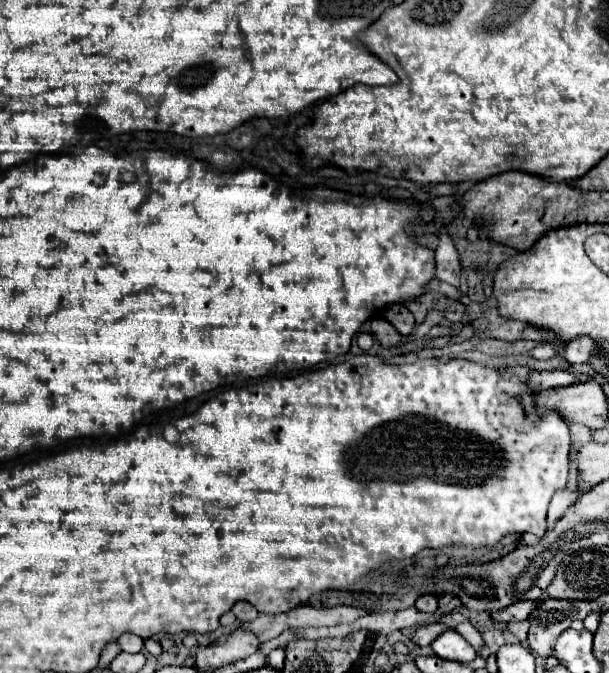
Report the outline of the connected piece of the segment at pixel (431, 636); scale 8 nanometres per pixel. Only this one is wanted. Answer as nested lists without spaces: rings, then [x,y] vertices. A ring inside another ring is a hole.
[[[442,623],[422,626],[414,632],[412,641],[420,647],[428,646],[442,633],[442,631],[446,631],[446,629],[448,629],[448,627],[442,625]]]

